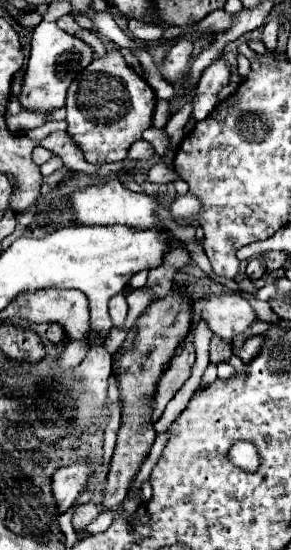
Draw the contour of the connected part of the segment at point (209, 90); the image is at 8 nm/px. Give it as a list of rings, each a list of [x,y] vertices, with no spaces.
[[[224,58],[216,60],[200,78],[196,94],[194,94],[194,102],[192,102],[192,114],[190,120],[204,120],[214,106],[218,104],[218,92],[226,86],[230,78],[230,68],[226,64]]]

